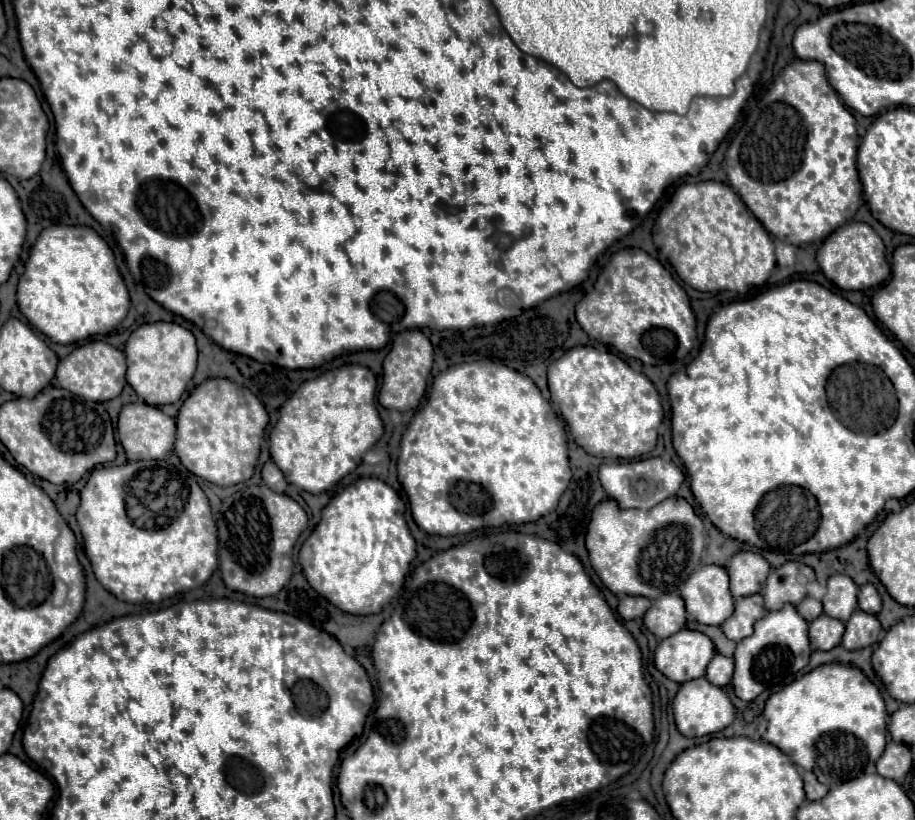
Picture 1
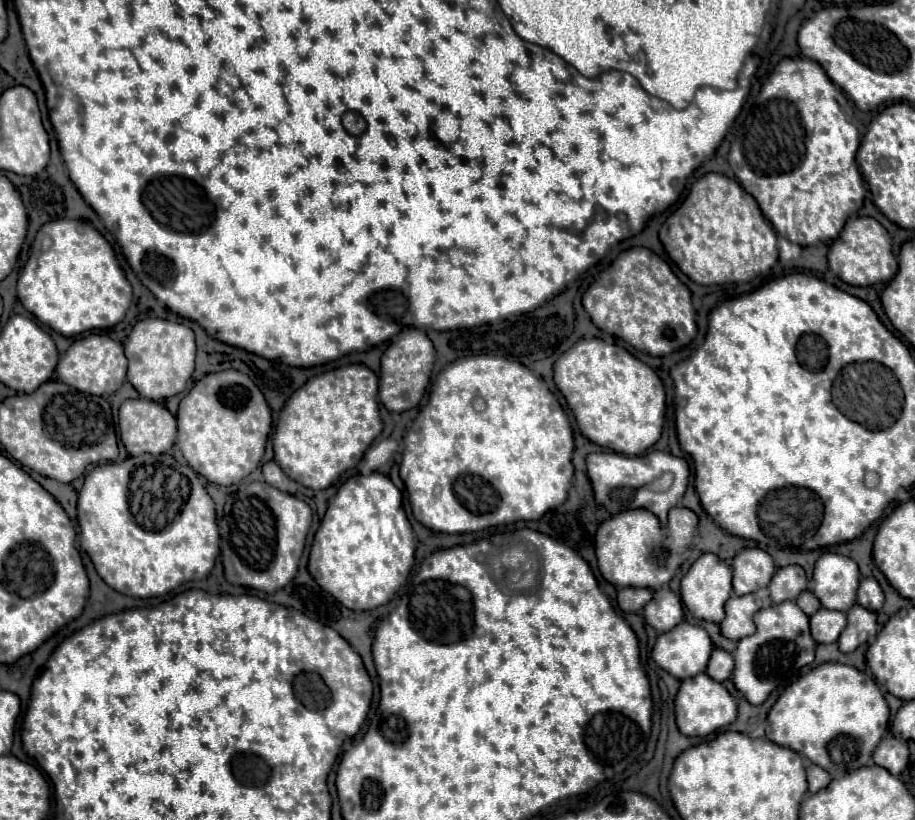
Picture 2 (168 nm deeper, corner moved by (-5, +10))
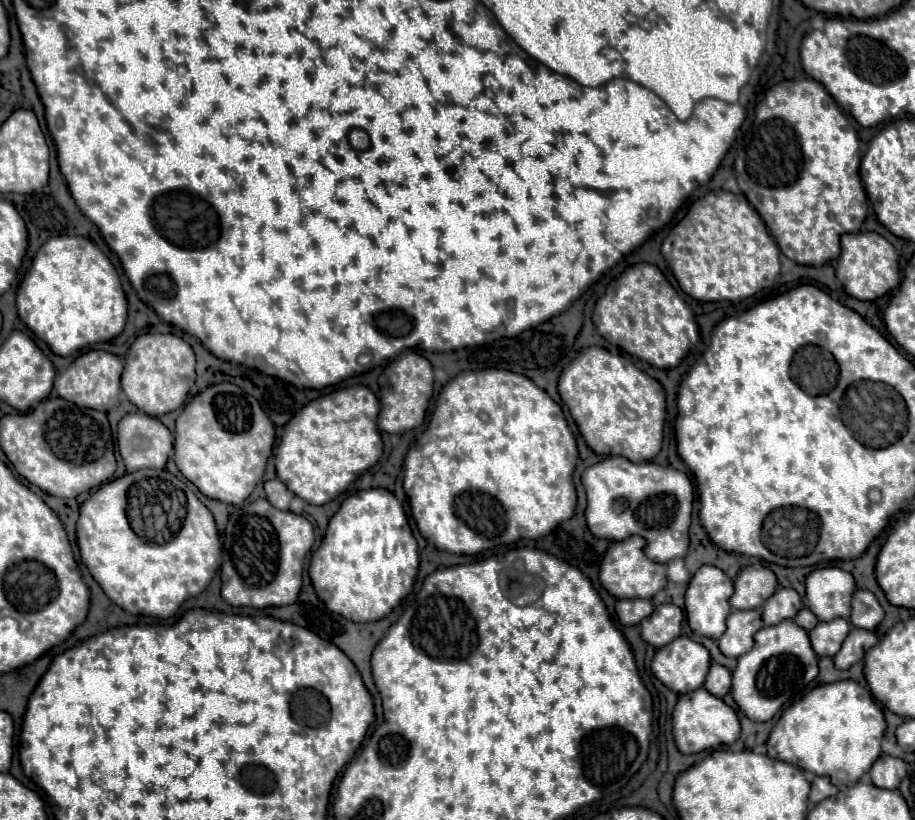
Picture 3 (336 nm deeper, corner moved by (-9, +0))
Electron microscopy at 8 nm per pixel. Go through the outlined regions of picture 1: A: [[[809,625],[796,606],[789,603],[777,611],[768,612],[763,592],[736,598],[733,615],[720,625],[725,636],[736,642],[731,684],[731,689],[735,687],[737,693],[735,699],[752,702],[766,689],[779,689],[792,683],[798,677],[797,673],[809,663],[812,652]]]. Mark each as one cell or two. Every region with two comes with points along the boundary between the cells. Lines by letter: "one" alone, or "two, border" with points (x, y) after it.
A: two, border (767, 611), (753, 626), (751, 634), (736, 642)

